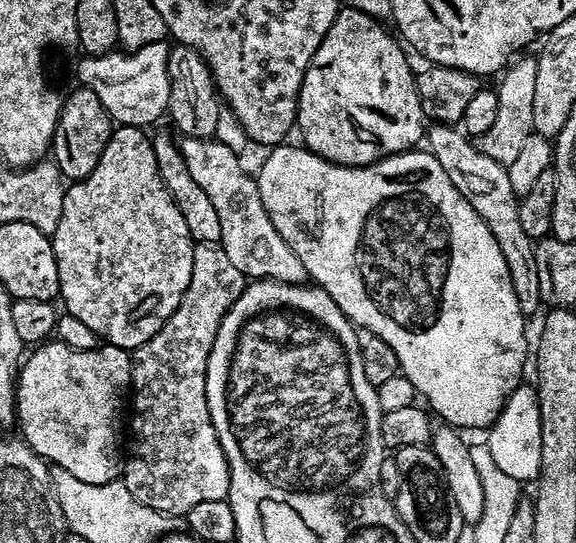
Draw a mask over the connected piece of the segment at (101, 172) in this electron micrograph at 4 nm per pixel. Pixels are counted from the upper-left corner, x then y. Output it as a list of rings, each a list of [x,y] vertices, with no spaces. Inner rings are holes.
[[[118,126],[111,133],[96,168],[92,168],[88,176],[67,185],[60,224],[56,224],[52,241],[58,292],[60,302],[66,305],[65,313],[88,324],[99,340],[132,352],[164,328],[168,316],[176,312],[188,288],[188,280],[192,280],[195,241],[164,180],[160,180],[154,144],[143,127]]]

